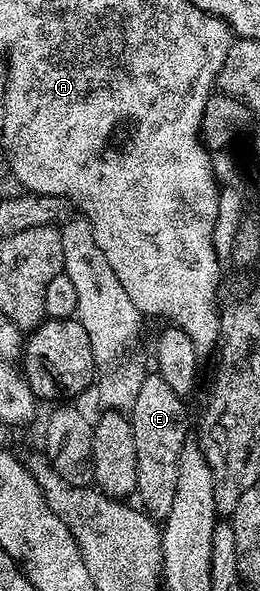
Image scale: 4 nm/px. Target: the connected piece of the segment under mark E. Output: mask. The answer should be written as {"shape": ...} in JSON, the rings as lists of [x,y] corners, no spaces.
{"shape":[[[151,371],[146,374],[141,383],[141,391],[137,394],[136,402],[129,410],[131,426],[133,427],[133,444],[137,446],[137,487],[135,493],[139,497],[138,504],[144,513],[156,522],[167,520],[169,511],[173,511],[173,494],[177,492],[177,467],[183,446],[188,444],[187,437],[187,409],[183,406],[184,398],[159,377],[158,372]]]}

